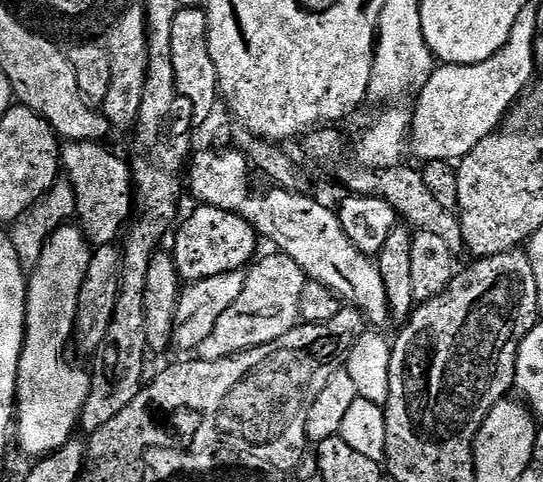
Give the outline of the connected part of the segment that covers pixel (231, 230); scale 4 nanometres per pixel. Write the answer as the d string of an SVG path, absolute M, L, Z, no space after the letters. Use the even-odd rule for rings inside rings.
M198 205L197 211L180 223L176 231L177 239L173 242L171 255L176 267L176 273L185 277L186 283L192 284L220 274L232 274L248 267L254 261L253 253L257 250L259 237L251 224L239 215L229 214L214 206Z

